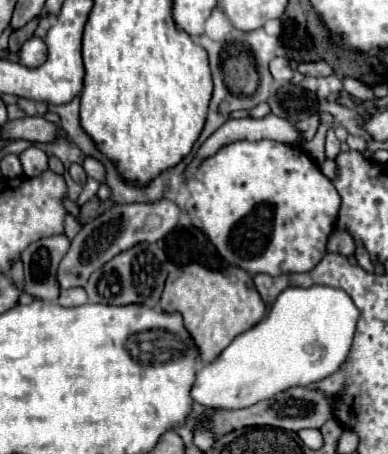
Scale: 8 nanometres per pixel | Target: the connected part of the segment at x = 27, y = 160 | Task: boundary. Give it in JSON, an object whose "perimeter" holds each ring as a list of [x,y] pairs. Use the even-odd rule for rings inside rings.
{"perimeter":[[[35,145],[25,149],[19,155],[19,159],[21,159],[21,165],[23,165],[23,173],[27,177],[37,177],[47,169],[47,155],[45,155],[43,149],[39,149]]]}

